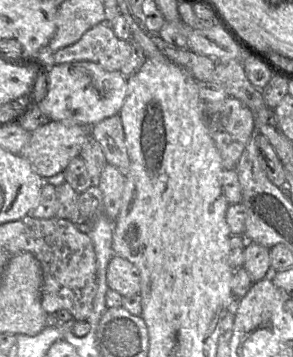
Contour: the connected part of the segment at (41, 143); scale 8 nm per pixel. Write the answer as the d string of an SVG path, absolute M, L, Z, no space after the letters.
M49 121L31 132L29 142L19 155L31 164L37 174L43 178L49 178L62 173L70 161L80 155L81 148L89 133L90 127L76 123Z

